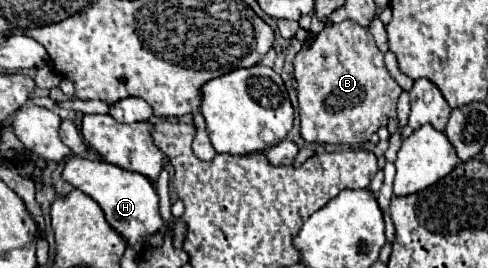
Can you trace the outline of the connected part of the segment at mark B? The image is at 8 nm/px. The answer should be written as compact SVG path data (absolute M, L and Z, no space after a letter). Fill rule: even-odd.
M351 20L323 28L315 42L295 56L295 80L299 92L301 136L311 144L343 144L349 148L361 148L381 126L387 126L387 122L397 116L397 98L403 92L399 84L391 80L383 54L375 46L371 32Z

